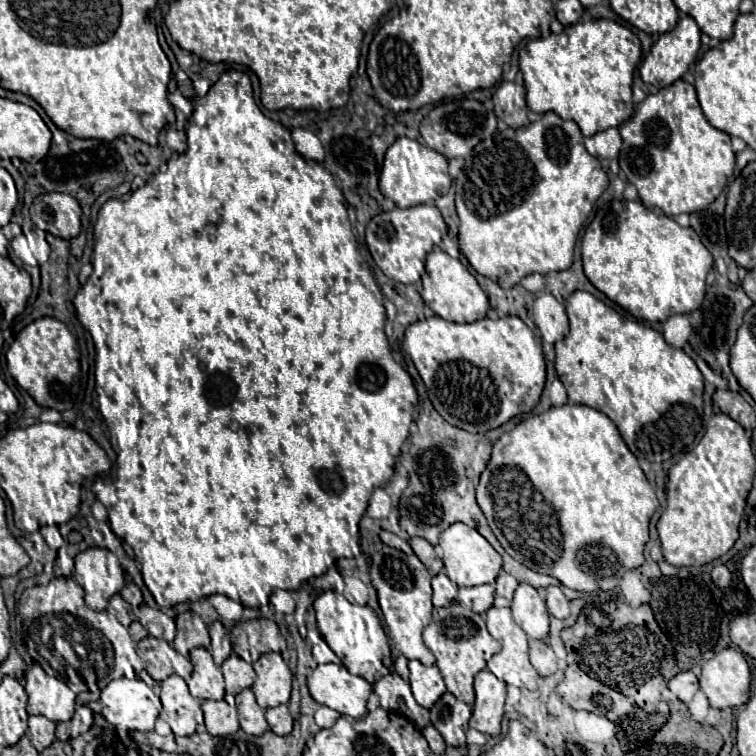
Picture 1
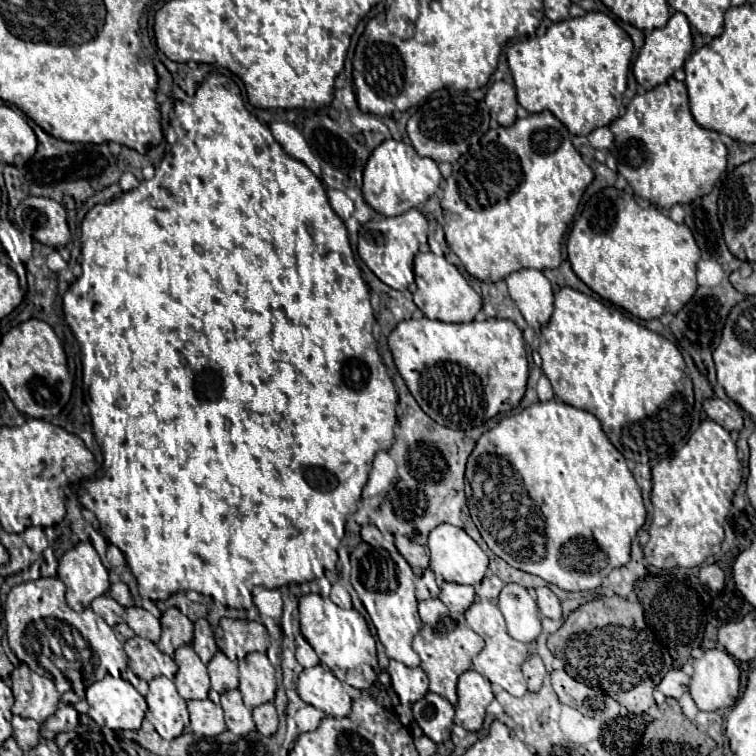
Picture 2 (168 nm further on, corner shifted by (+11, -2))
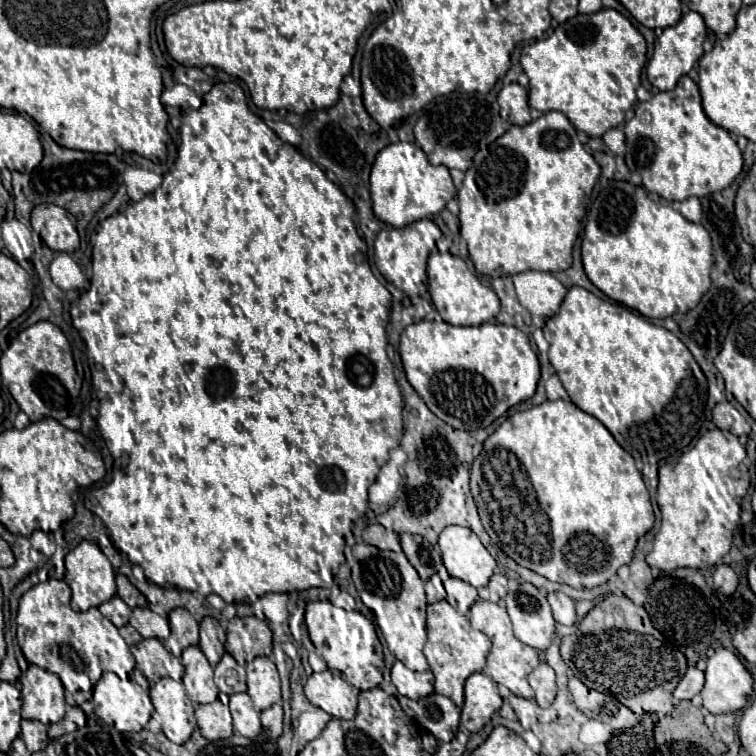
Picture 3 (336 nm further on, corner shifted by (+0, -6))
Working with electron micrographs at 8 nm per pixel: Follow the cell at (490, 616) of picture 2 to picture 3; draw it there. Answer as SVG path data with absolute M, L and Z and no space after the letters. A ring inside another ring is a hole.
M478 599L478 601L470 607L468 613L470 613L468 617L470 617L472 627L478 629L478 631L482 631L484 635L488 635L488 637L492 639L492 649L490 649L490 653L488 653L488 661L486 661L486 667L482 669L482 673L488 675L488 677L492 677L496 683L506 685L514 695L532 699L532 697L534 697L534 691L532 691L532 687L528 685L528 679L526 679L526 677L528 677L528 673L530 673L532 669L538 667L538 651L532 649L532 647L528 647L528 645L524 645L520 639L514 637L510 617L508 617L506 609L500 607L498 603Z

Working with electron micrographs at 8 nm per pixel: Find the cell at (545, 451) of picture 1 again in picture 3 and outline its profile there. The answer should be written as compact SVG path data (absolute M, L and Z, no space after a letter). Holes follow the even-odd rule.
M556 399L556 401L544 401L542 405L536 405L532 409L526 411L518 411L514 415L510 415L486 441L484 441L484 449L480 451L480 455L474 459L472 463L472 475L470 475L470 489L482 519L482 525L486 529L486 533L492 537L492 541L496 545L500 545L500 549L512 557L518 565L536 571L538 575L550 579L550 581L558 581L558 583L566 583L570 587L576 589L590 589L590 587L598 587L602 583L606 583L610 577L616 575L616 569L620 565L628 565L632 561L632 551L636 547L636 541L646 535L652 525L654 525L654 511L650 505L650 495L648 489L642 481L642 473L636 469L636 463L632 459L630 453L626 453L616 439L610 435L610 431L592 415L584 413L582 409L578 409L572 401L564 401L564 399Z

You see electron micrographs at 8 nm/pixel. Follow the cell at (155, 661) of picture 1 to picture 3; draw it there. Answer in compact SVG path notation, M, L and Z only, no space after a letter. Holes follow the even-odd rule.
M142 639L140 643L132 645L132 655L136 657L138 669L150 683L156 683L162 677L180 681L184 675L182 663L168 653L158 639Z

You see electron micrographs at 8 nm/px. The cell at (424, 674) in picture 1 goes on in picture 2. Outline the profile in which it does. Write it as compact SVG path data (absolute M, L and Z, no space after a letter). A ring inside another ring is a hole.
M391 661L387 671L391 675L391 687L395 689L401 701L399 707L395 708L395 714L399 717L399 721L409 725L409 721L413 719L413 713L411 713L413 703L423 699L425 693L429 691L429 677L421 667L411 669L399 661Z

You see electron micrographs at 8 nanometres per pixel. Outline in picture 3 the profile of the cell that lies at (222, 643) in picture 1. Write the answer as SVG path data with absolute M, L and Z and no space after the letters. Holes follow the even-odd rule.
M204 617L200 621L200 643L198 647L214 667L220 661L220 655L224 655L224 637L222 627L214 617Z

